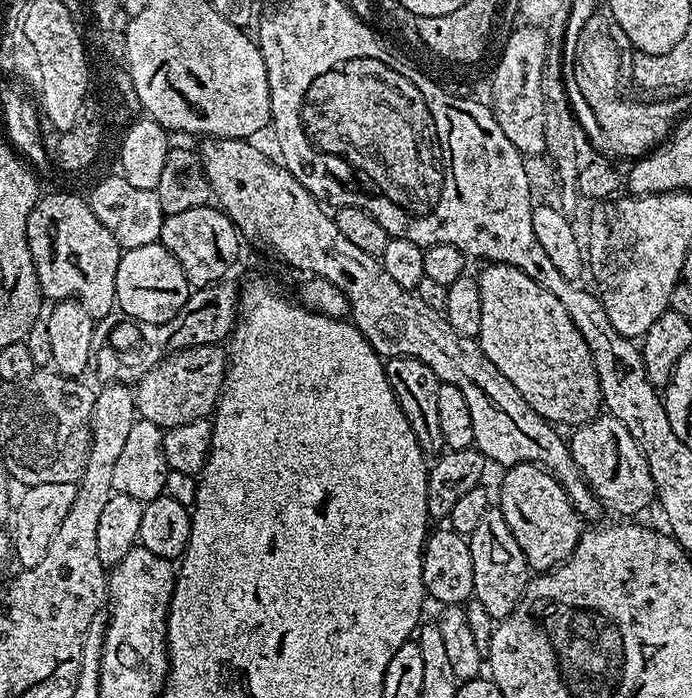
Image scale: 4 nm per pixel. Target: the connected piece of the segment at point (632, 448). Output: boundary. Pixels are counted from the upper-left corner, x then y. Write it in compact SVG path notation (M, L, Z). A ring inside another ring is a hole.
M597 414L585 424L579 425L570 436L572 457L583 474L596 499L605 509L613 508L621 512L621 517L632 518L648 503L653 503L654 489L650 466L646 462L643 450L634 442L630 430L618 422L618 418L607 414Z

